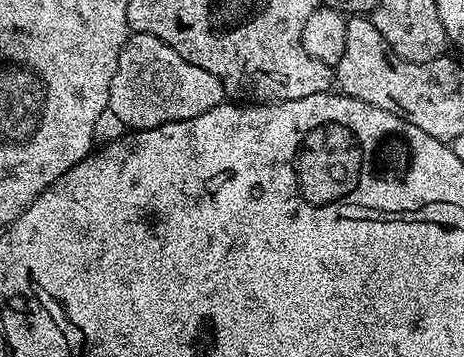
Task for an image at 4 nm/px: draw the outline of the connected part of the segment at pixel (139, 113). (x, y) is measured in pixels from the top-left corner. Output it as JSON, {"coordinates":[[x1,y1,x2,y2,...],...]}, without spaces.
{"coordinates":[[132,33,118,57,114,81,110,81,108,110,122,120,125,128,145,131,158,125,198,117,225,102,225,99,222,81,218,81,214,73,206,73,206,69,190,65,190,61,174,53,174,49,158,41,158,37]]}

